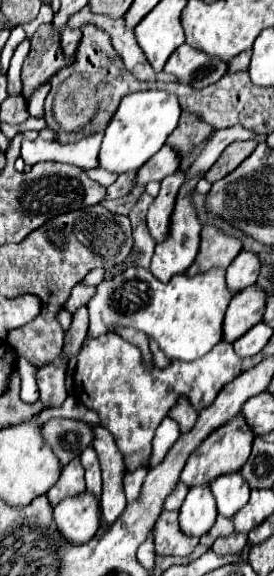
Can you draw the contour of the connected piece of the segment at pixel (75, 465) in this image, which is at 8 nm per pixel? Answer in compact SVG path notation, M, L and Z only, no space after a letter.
M74 458L63 468L59 482L47 492L47 498L57 506L65 496L75 496L85 492L84 468L79 458Z

